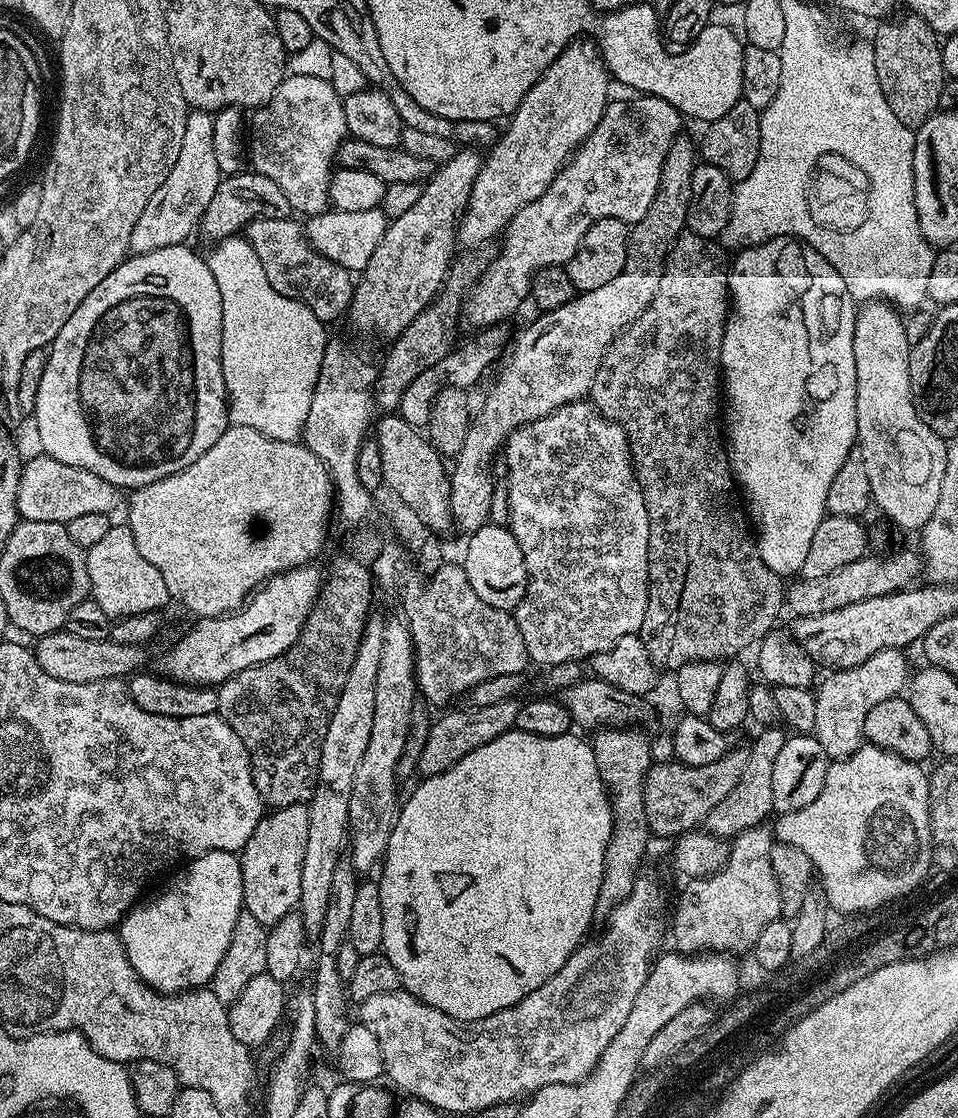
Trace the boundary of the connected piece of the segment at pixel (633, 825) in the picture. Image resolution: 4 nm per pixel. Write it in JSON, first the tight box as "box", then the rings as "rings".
{"box":[590,726,654,918],"rings":[[[605,726],[593,736],[596,737],[591,737],[590,743],[594,762],[598,762],[598,774],[612,803],[612,837],[606,846],[604,877],[596,903],[597,917],[607,918],[630,894],[641,871],[640,859],[648,852],[650,833],[644,805],[644,775],[652,769],[654,757],[647,738],[635,727]]]}

